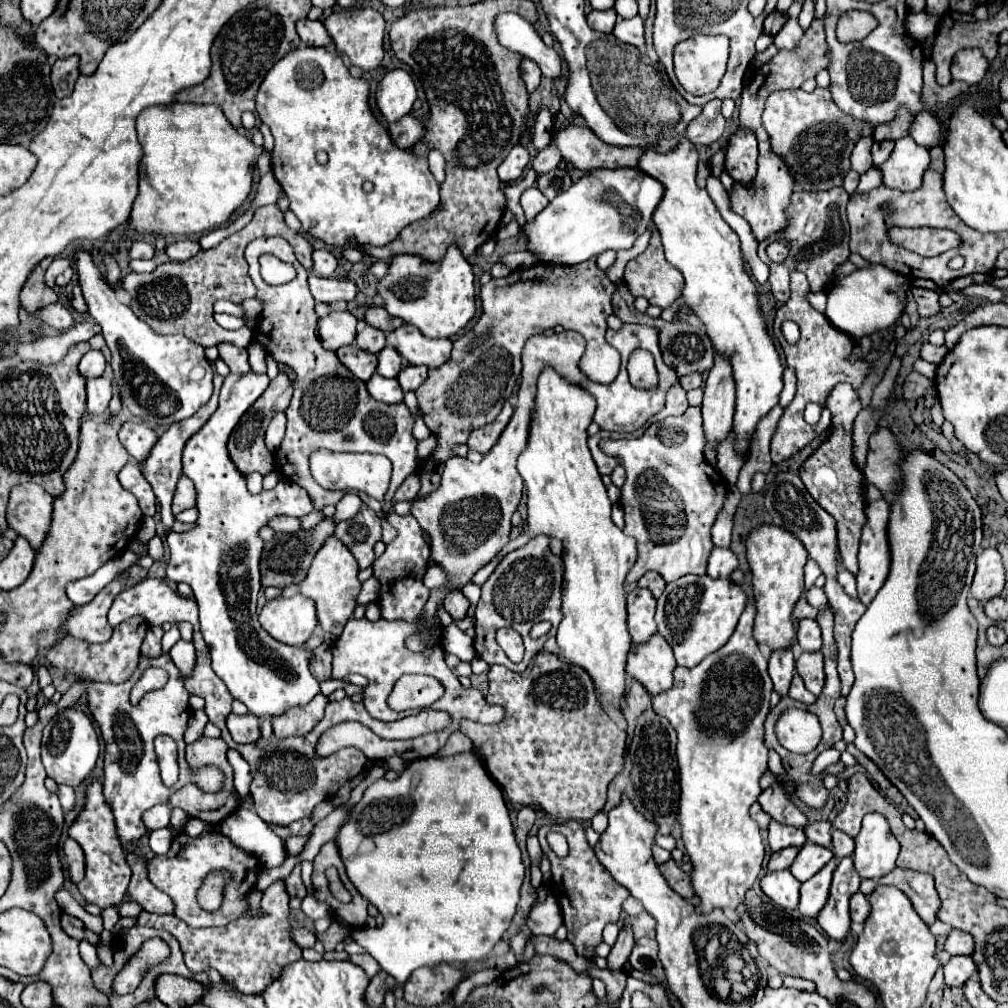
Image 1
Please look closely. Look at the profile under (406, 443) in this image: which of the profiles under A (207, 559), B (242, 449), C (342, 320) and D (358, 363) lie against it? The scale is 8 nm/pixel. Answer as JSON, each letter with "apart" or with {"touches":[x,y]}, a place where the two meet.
{"A":{"touches":[307,493]},"B":{"touches":[291,396]},"C":{"touches":[320,339]},"D":{"touches":[347,368]}}

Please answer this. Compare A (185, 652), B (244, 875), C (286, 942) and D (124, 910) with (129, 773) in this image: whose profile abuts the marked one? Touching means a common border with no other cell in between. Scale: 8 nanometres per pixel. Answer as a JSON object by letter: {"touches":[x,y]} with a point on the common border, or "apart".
{"A":{"touches":[175,667]},"B":{"touches":[159,889]},"C":{"touches":[156,913]},"D":{"touches":[135,903]}}

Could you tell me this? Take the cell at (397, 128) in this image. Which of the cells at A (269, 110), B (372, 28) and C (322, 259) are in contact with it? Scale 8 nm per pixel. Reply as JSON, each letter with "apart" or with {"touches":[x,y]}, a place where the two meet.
{"A":{"touches":[393,142]},"B":"apart","C":"apart"}

